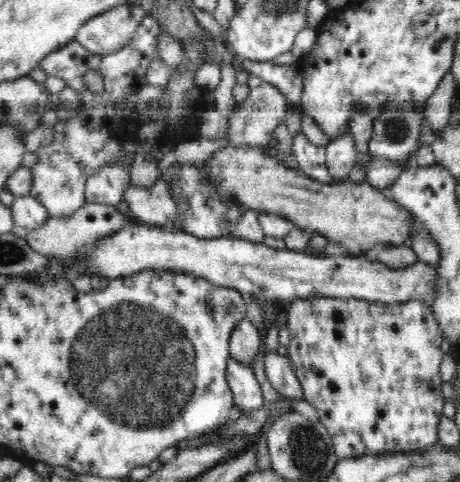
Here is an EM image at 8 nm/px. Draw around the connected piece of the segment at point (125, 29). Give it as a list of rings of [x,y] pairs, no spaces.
[[[121,4],[104,11],[102,14],[97,14],[94,18],[89,18],[77,30],[75,40],[90,52],[99,55],[110,54],[120,50],[130,42],[139,24],[130,13],[131,7],[130,4]]]

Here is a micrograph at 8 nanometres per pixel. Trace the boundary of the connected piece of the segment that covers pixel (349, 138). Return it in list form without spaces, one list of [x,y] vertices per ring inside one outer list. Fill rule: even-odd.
[[[353,135],[338,136],[325,146],[326,166],[339,183],[348,181],[354,165],[360,159]]]

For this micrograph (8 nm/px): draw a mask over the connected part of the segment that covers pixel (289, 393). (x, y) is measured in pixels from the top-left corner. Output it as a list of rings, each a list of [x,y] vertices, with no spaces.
[[[277,351],[265,352],[264,366],[270,385],[282,397],[303,399],[304,391],[286,355]]]

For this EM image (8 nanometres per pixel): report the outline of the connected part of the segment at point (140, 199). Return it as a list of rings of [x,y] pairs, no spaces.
[[[156,180],[150,186],[150,190],[128,184],[122,200],[127,202],[129,212],[132,212],[138,222],[169,227],[169,222],[179,215],[177,214],[177,204],[170,194],[167,182]]]

